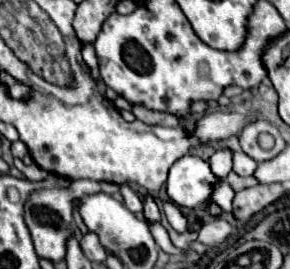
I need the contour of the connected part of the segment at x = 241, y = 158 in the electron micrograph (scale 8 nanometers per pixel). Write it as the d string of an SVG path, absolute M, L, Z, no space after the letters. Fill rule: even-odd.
M233 152L233 170L237 174L253 174L253 168L257 168L253 158L249 158L245 152Z

